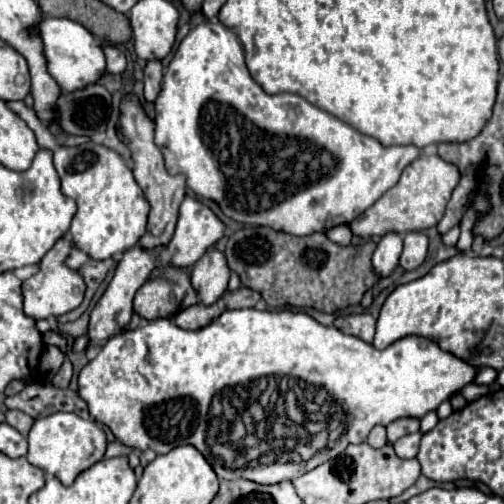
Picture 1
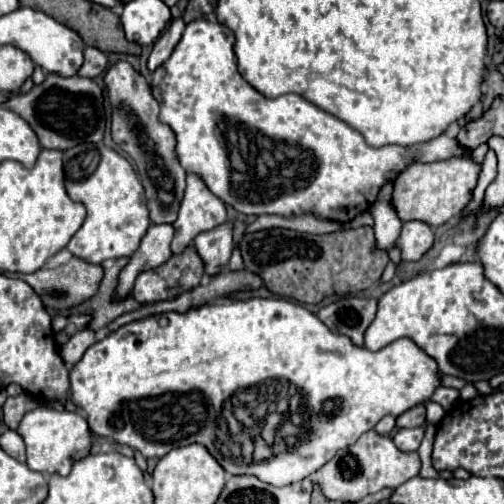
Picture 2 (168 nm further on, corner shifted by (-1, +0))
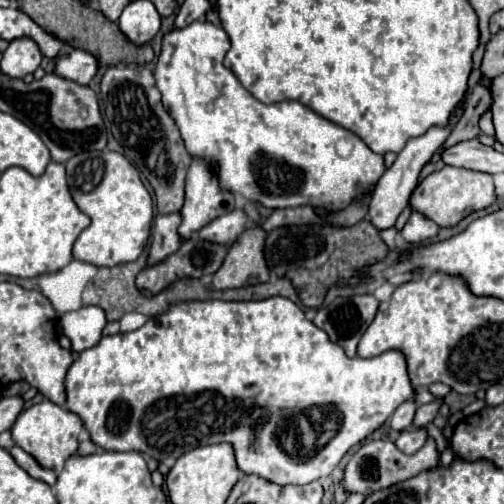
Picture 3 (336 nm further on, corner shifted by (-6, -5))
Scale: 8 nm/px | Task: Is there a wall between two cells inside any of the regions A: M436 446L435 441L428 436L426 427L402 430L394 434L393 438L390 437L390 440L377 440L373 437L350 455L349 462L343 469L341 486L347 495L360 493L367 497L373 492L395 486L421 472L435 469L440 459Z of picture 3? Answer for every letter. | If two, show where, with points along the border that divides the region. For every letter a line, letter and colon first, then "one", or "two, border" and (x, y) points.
A: two, border (393, 437), (395, 445), (401, 451), (408, 454), (415, 452), (429, 437)

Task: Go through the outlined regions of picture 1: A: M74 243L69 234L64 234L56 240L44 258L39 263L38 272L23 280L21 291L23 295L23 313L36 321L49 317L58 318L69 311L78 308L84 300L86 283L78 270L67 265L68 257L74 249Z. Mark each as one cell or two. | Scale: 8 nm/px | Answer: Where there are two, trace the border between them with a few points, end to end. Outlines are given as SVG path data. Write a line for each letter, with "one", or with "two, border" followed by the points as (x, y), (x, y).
A: one

